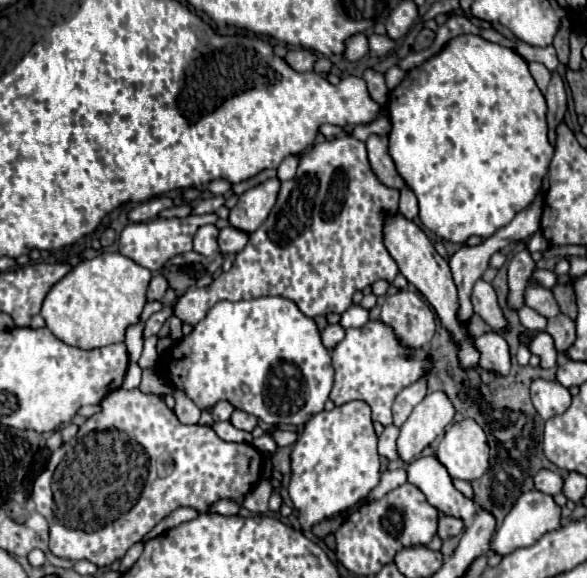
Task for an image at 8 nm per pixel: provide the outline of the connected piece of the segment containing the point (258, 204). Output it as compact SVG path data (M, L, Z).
M269 178L257 186L249 188L247 192L243 192L239 196L237 206L229 214L229 224L233 228L239 228L249 234L253 230L257 230L269 216L273 204L277 200L279 186L281 186L279 178Z

